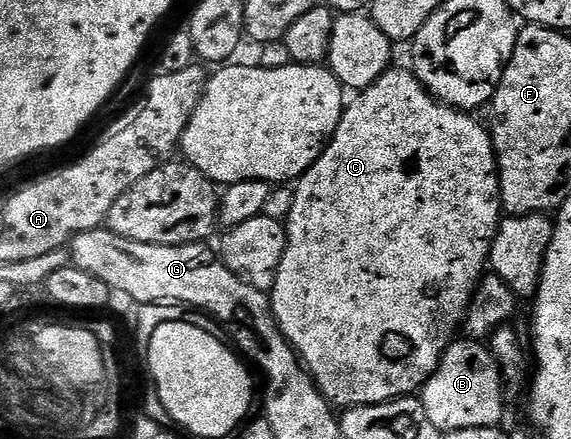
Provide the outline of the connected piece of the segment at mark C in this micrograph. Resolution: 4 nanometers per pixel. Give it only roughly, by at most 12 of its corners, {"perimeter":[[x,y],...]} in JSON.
{"perimeter":[[389,67],[270,291],[325,401],[423,390],[502,220],[491,133]]}

